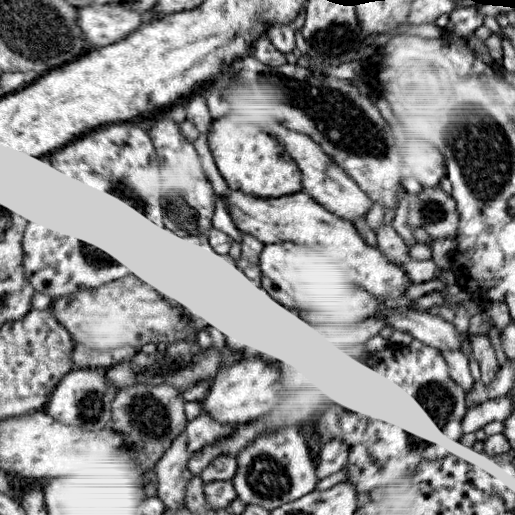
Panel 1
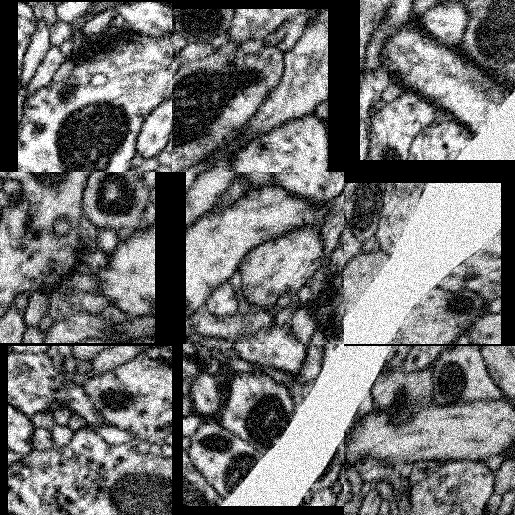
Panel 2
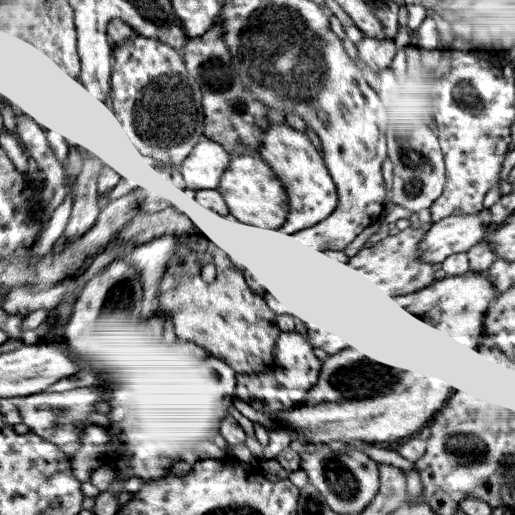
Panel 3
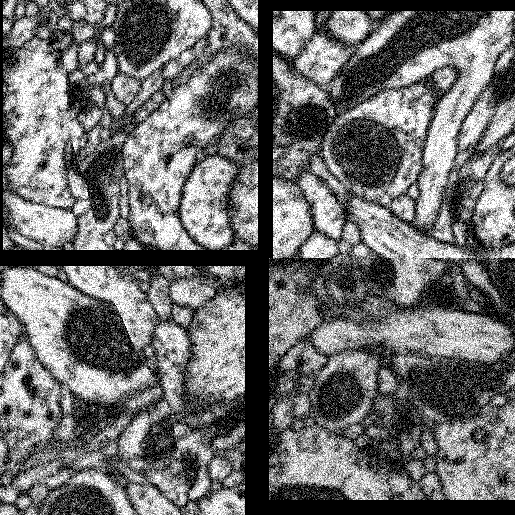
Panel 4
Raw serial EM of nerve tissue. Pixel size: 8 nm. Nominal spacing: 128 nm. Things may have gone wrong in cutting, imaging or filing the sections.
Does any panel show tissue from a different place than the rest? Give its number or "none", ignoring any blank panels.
none

